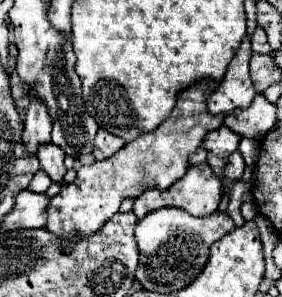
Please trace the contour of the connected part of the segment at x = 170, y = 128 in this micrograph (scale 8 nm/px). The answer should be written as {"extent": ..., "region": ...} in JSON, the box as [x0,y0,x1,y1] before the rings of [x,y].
{"extent":[46,82,224,252],"region":[[[198,82],[188,90],[180,92],[178,102],[170,116],[158,126],[158,130],[148,132],[126,144],[118,154],[108,160],[94,162],[92,166],[82,166],[72,184],[66,184],[60,194],[50,200],[46,230],[56,234],[64,244],[62,252],[70,252],[70,244],[76,238],[90,236],[98,232],[108,218],[112,218],[124,198],[138,198],[142,192],[156,188],[168,190],[176,180],[180,180],[188,170],[188,156],[202,146],[208,132],[222,126],[224,116],[212,116],[206,112],[206,98],[218,84]]]}

